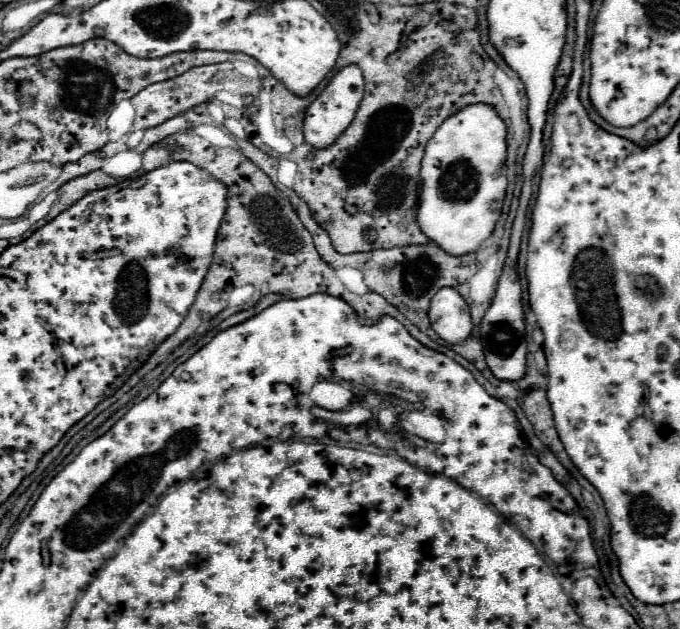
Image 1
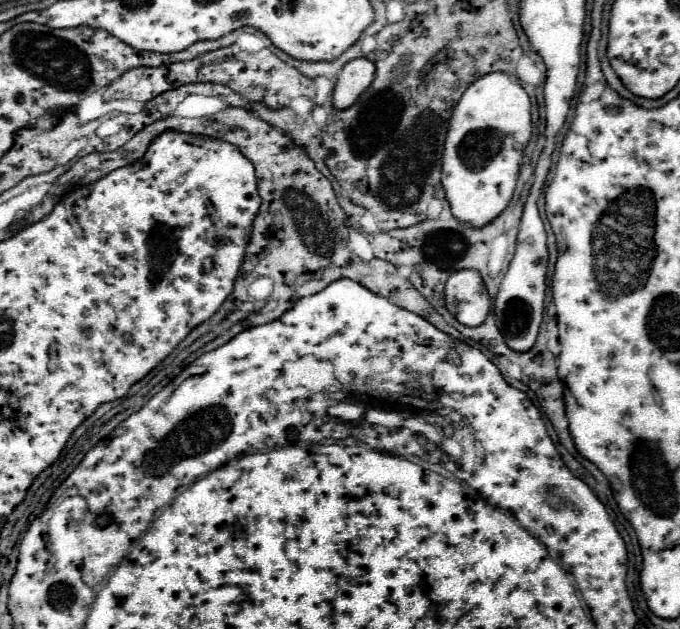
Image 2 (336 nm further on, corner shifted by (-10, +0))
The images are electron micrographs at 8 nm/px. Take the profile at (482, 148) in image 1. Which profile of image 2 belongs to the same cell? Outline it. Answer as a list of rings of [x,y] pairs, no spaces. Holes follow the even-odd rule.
[[[505,72],[485,74],[465,90],[449,120],[441,170],[451,214],[459,222],[475,228],[487,226],[507,208],[531,130],[531,100],[513,76]]]

